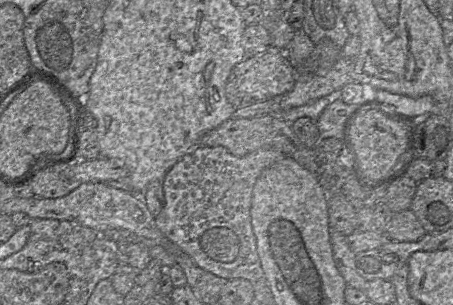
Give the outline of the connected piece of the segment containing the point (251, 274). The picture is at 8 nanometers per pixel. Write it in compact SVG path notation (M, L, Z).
M196 146L162 180L165 203L155 217L157 228L199 268L226 280L242 278L255 283L264 273L250 221L253 186L266 168L284 157L275 149L238 157L222 146Z

